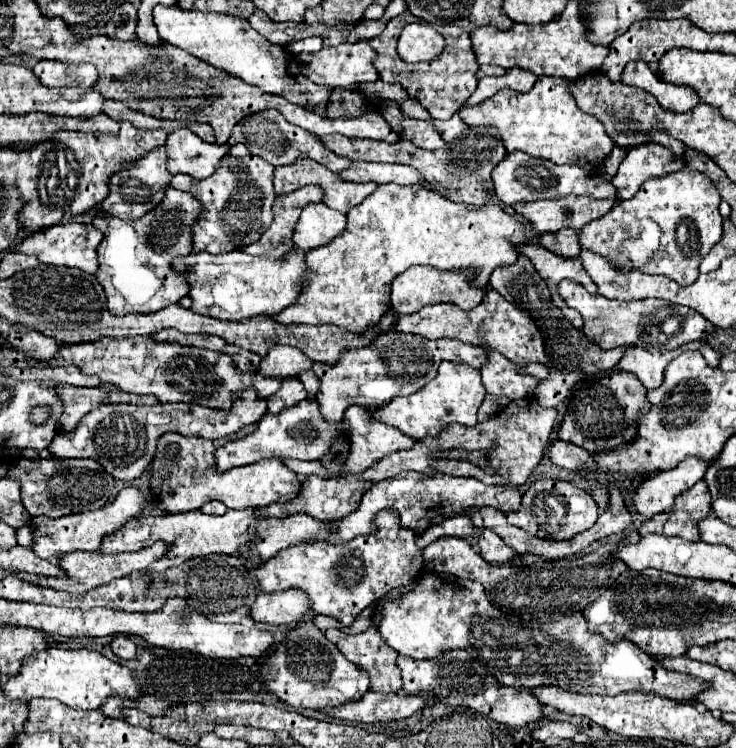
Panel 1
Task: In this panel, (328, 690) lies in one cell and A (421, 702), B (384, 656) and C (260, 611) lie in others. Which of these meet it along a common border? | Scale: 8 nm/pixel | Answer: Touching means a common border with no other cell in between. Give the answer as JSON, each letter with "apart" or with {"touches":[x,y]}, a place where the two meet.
{"A":{"touches":[345,703]},"B":{"touches":[348,659]},"C":{"touches":[300,622]}}

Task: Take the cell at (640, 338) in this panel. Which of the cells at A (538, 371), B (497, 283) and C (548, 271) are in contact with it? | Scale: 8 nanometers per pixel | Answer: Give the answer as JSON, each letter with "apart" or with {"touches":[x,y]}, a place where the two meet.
{"A":"apart","B":{"touches":[599,345]},"C":{"touches":[566,300]}}

